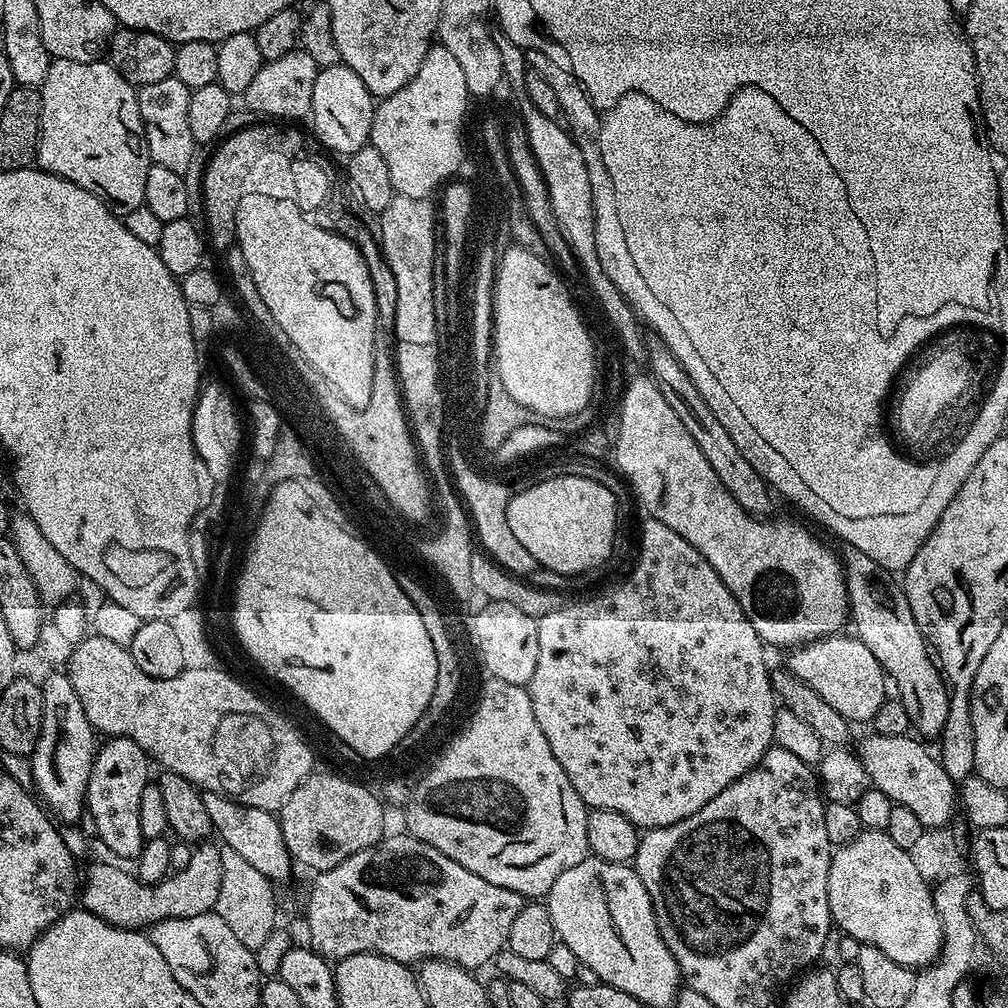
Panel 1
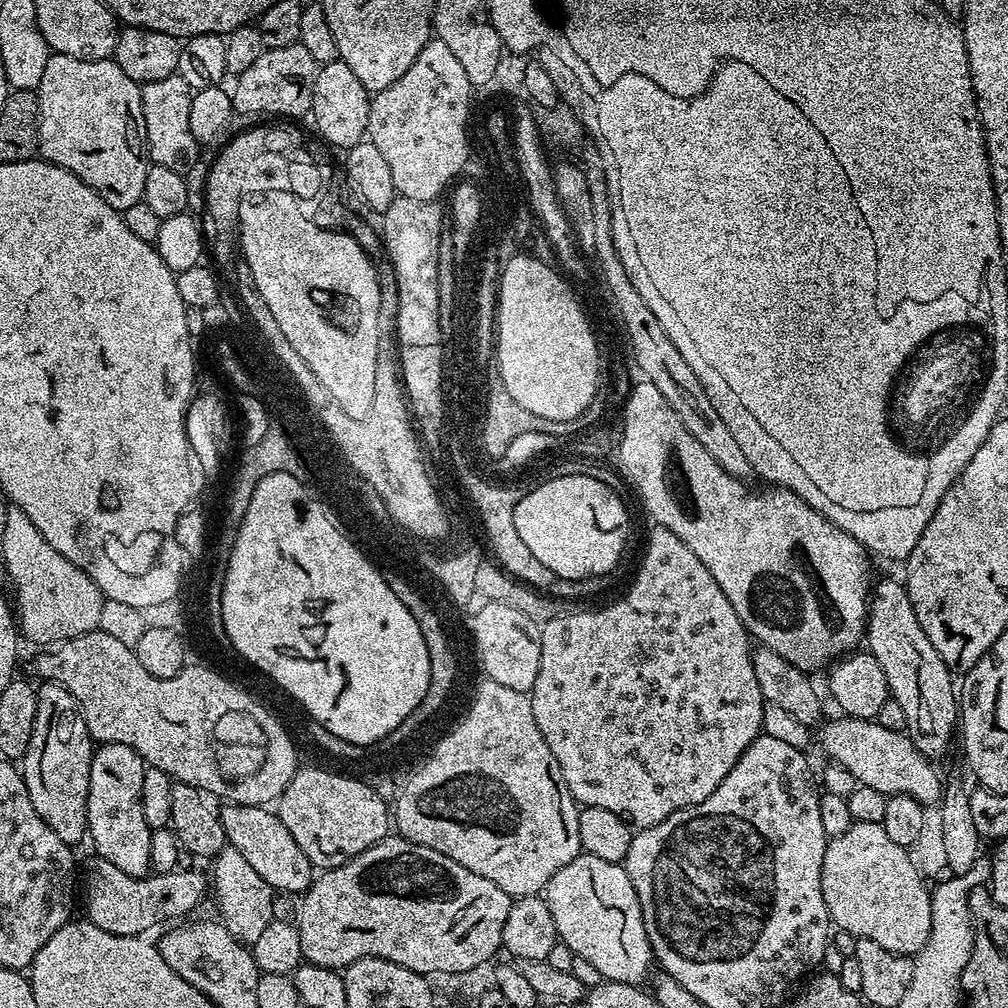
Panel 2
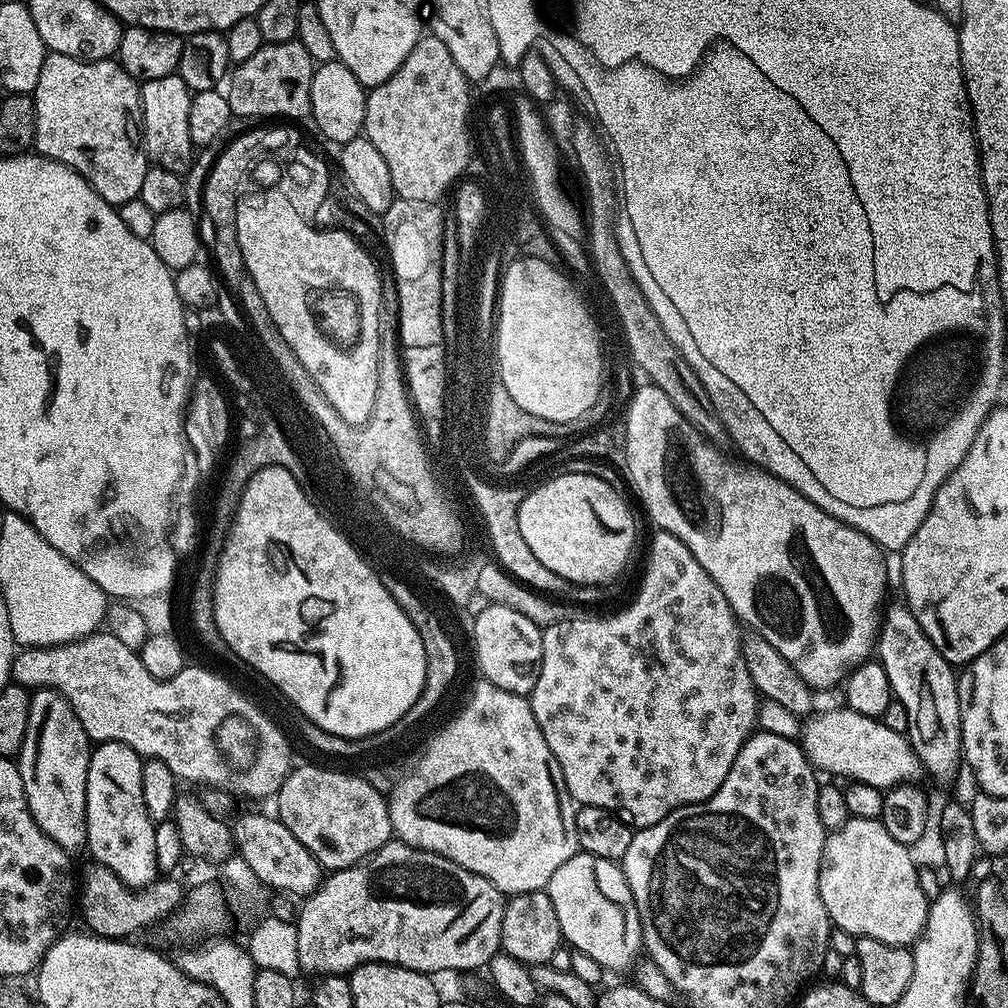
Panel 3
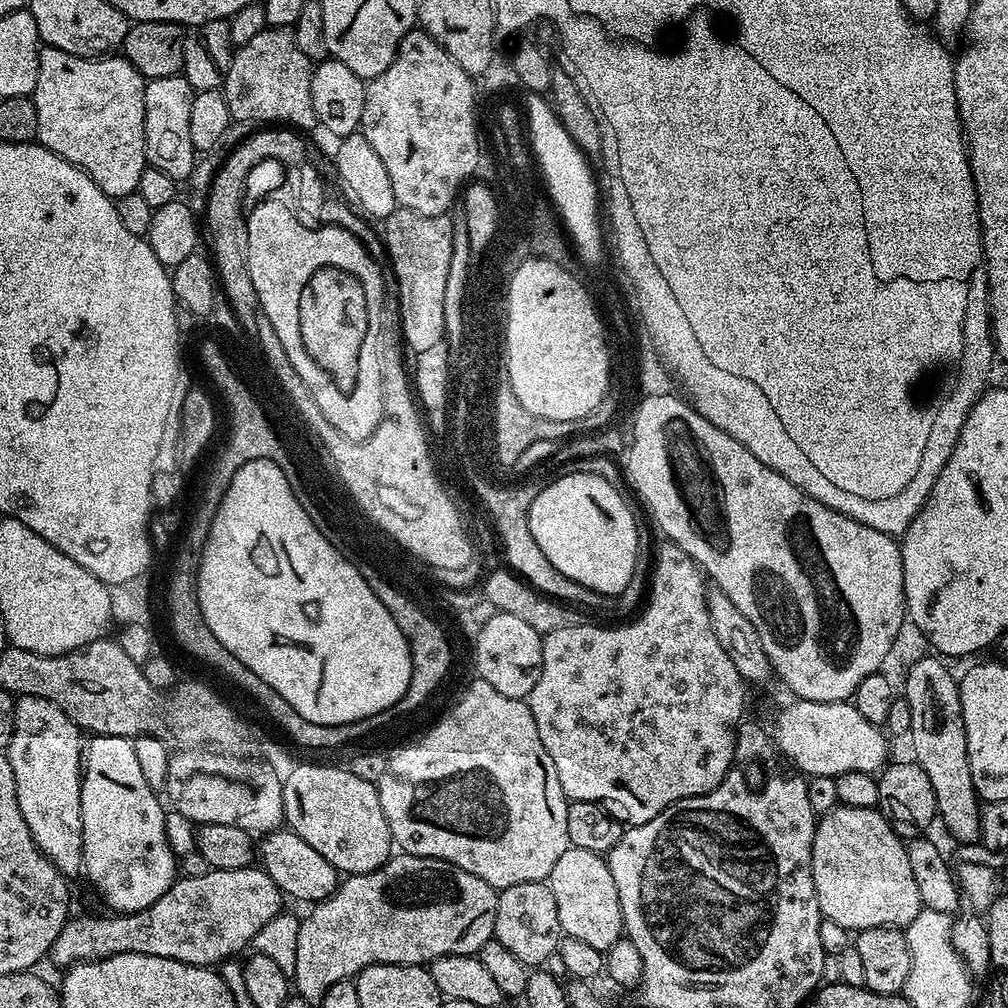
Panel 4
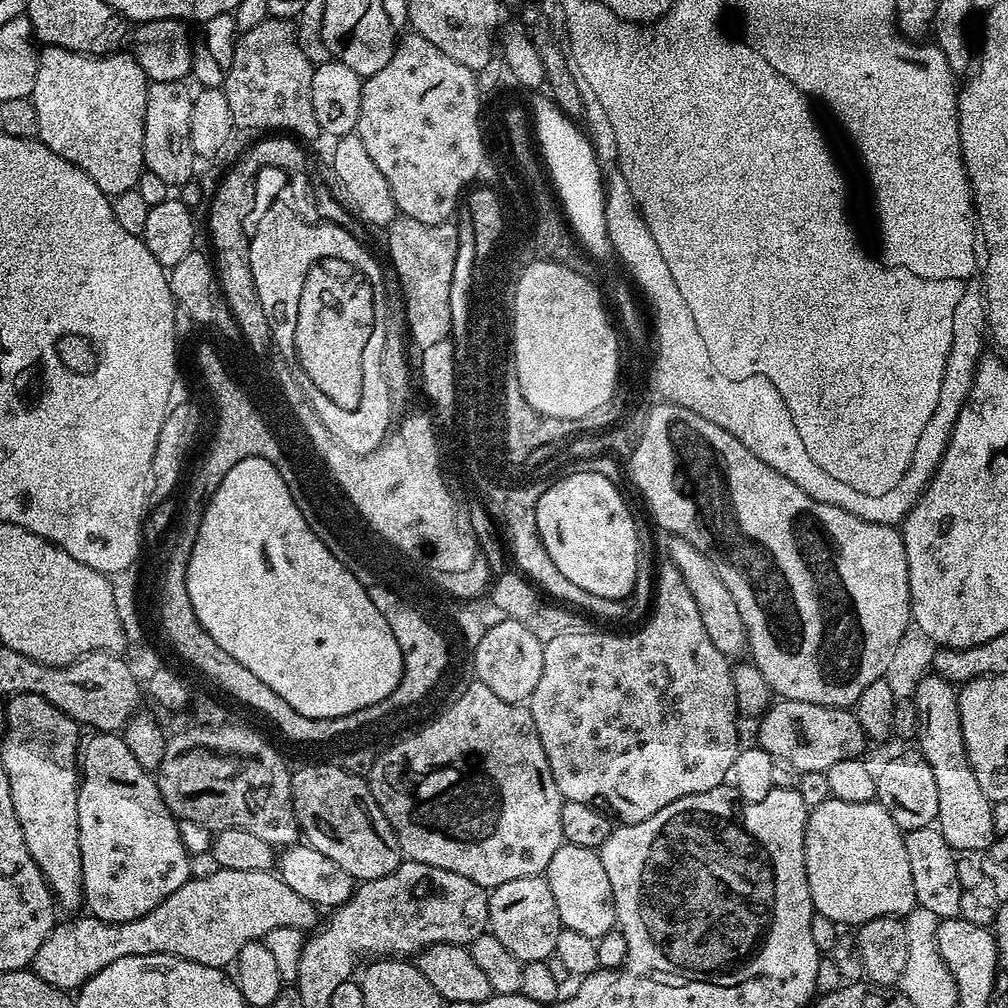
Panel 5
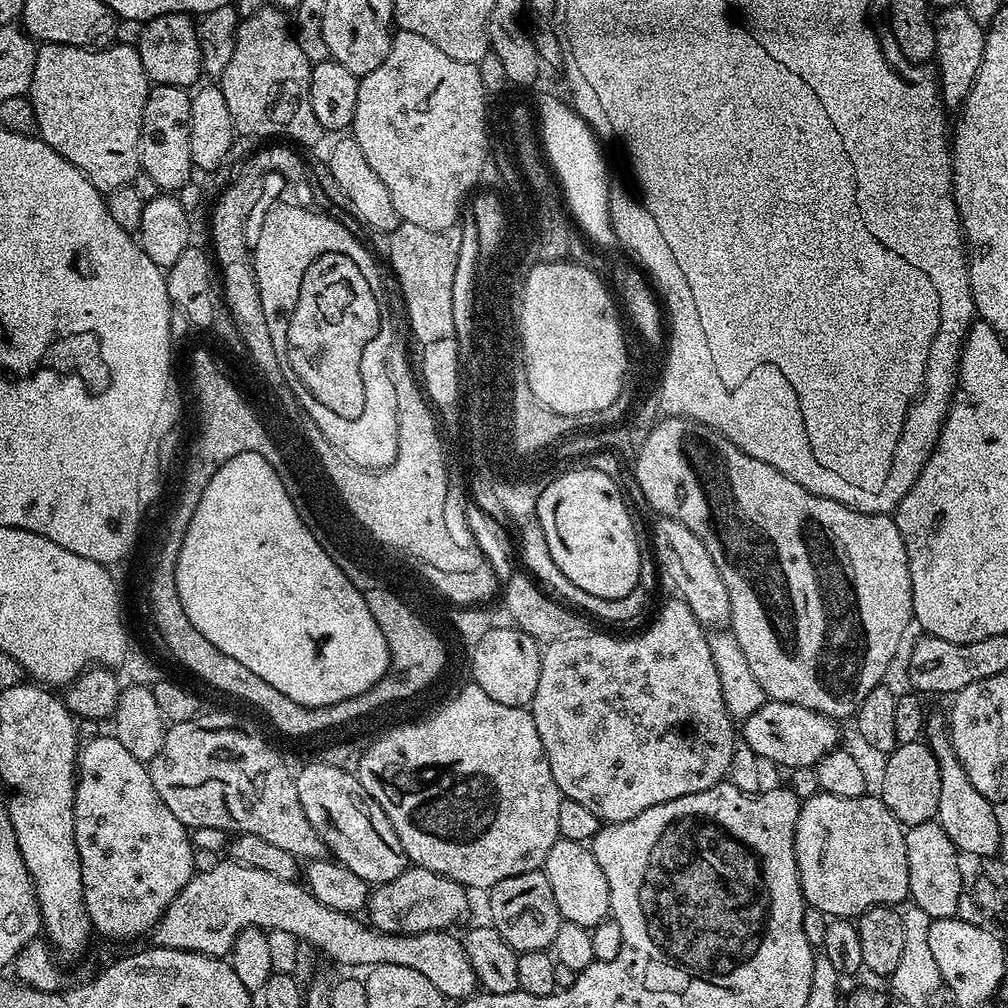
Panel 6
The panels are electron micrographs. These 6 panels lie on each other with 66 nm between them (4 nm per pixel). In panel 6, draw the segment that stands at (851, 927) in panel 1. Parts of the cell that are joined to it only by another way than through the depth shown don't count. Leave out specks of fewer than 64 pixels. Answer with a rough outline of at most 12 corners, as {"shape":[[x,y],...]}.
{"shape":[[872,794],[803,801],[805,905],[859,918],[909,899],[900,821]]}

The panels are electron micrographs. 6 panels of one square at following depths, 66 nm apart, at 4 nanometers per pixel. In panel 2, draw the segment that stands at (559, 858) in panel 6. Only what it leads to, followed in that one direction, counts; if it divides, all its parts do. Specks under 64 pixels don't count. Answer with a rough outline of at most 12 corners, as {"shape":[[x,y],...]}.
{"shape":[[578,855],[550,878],[559,943],[605,981],[654,964],[623,864]]}

